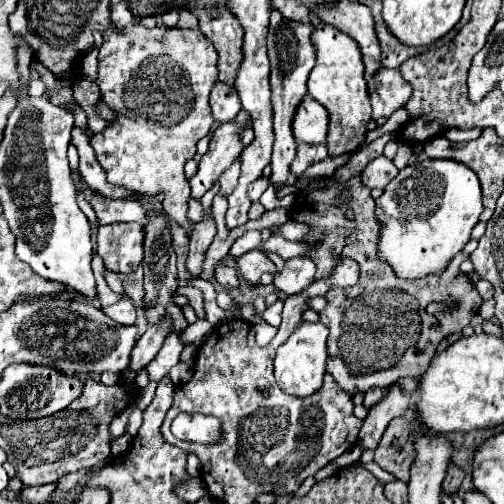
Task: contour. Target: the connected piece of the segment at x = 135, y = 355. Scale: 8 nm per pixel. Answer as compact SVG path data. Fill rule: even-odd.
M163 321L159 325L149 327L141 339L135 343L133 351L131 351L131 361L129 361L129 369L133 373L139 373L141 369L145 369L149 365L149 361L157 355L157 351L161 349L165 337L167 337L167 329L163 329Z

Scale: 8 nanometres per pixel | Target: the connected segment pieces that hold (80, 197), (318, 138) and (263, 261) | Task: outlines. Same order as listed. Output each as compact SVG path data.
M82 190L77 191L77 203L80 209L83 211L83 213L85 213L86 217L89 219L92 228L95 227L96 224L98 224L95 211L93 211L93 208L86 200L85 194L83 193Z
M305 97L291 121L293 137L305 143L325 143L327 137L327 111L313 97Z
M253 249L253 251L247 251L245 255L241 255L237 259L237 267L249 287L259 285L263 273L275 273L275 269L277 269L275 263L267 255L263 255L259 249Z

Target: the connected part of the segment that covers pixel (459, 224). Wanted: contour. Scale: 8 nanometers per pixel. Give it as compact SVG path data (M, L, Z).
M447 159L407 165L377 199L375 217L383 227L379 231L377 259L385 261L401 279L439 275L471 239L481 209L479 179L465 165Z

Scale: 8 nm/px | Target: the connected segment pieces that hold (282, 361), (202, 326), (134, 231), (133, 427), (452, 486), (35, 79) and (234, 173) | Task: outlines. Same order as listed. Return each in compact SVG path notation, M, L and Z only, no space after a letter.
M307 323L295 327L295 331L289 335L278 349L275 356L275 379L277 385L290 395L306 397L312 395L323 384L325 375L325 359L327 359L327 341L329 329L323 323Z
M198 319L190 324L182 333L182 342L184 347L188 345L201 346L213 330L213 326L206 319Z
M109 223L97 231L97 253L115 273L133 273L143 261L145 229L139 223Z
M135 407L131 415L129 416L128 423L126 426L126 433L130 434L133 437L137 435L143 420L142 415L143 411Z
M449 467L449 471L447 471L447 477L445 477L445 481L443 481L443 491L447 493L447 495L455 495L457 491L459 491L459 487L461 487L461 481L463 481L463 477L465 477L465 473L459 469L459 467Z
M33 69L33 71L31 71L31 81L29 81L29 93L31 93L33 97L41 97L43 91L45 91L45 83L41 81L39 73Z
M237 157L233 161L233 165L219 177L219 183L221 183L221 191L219 193L223 193L223 195L233 193L233 189L237 185L237 179L239 179L239 171L241 171L241 159Z

